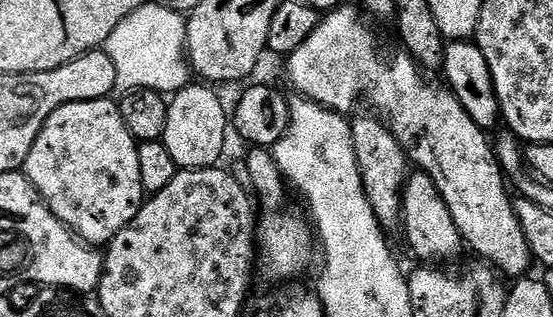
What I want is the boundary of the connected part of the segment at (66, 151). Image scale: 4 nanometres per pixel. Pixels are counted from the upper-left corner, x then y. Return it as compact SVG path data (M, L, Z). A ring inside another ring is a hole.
M113 98L69 103L56 109L56 113L52 113L52 117L48 117L48 121L40 129L26 158L24 174L40 193L50 212L83 243L108 245L116 237L116 233L120 233L134 220L144 202L138 144L132 133L128 133L121 106Z

